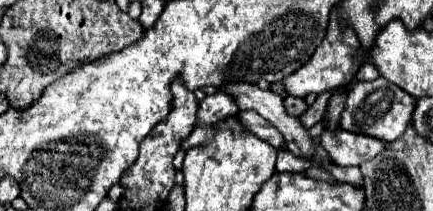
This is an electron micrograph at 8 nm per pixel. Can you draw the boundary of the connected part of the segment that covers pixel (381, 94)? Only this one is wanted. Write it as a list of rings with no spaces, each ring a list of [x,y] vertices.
[[[383,77],[371,83],[351,81],[345,89],[347,89],[347,99],[339,119],[339,127],[343,127],[345,131],[363,133],[381,141],[395,141],[407,129],[417,101],[397,85],[391,85],[391,81],[385,81]]]

